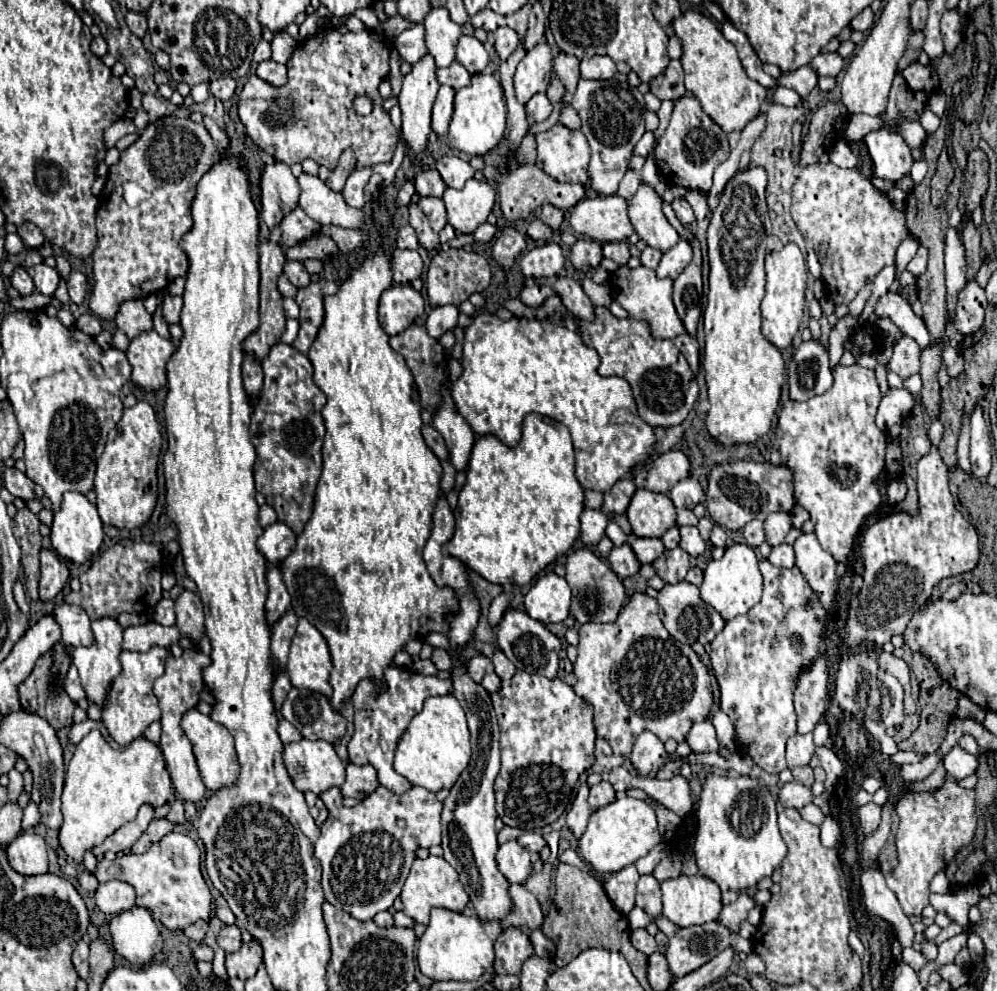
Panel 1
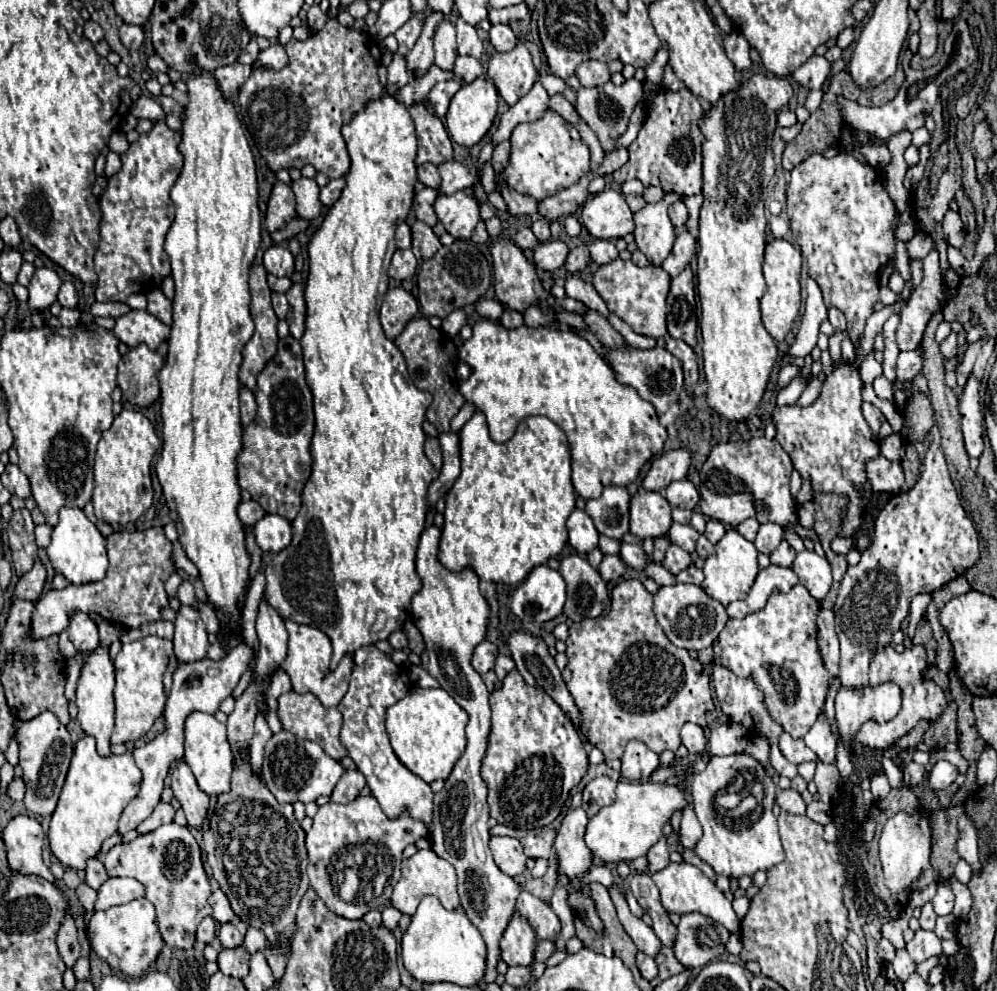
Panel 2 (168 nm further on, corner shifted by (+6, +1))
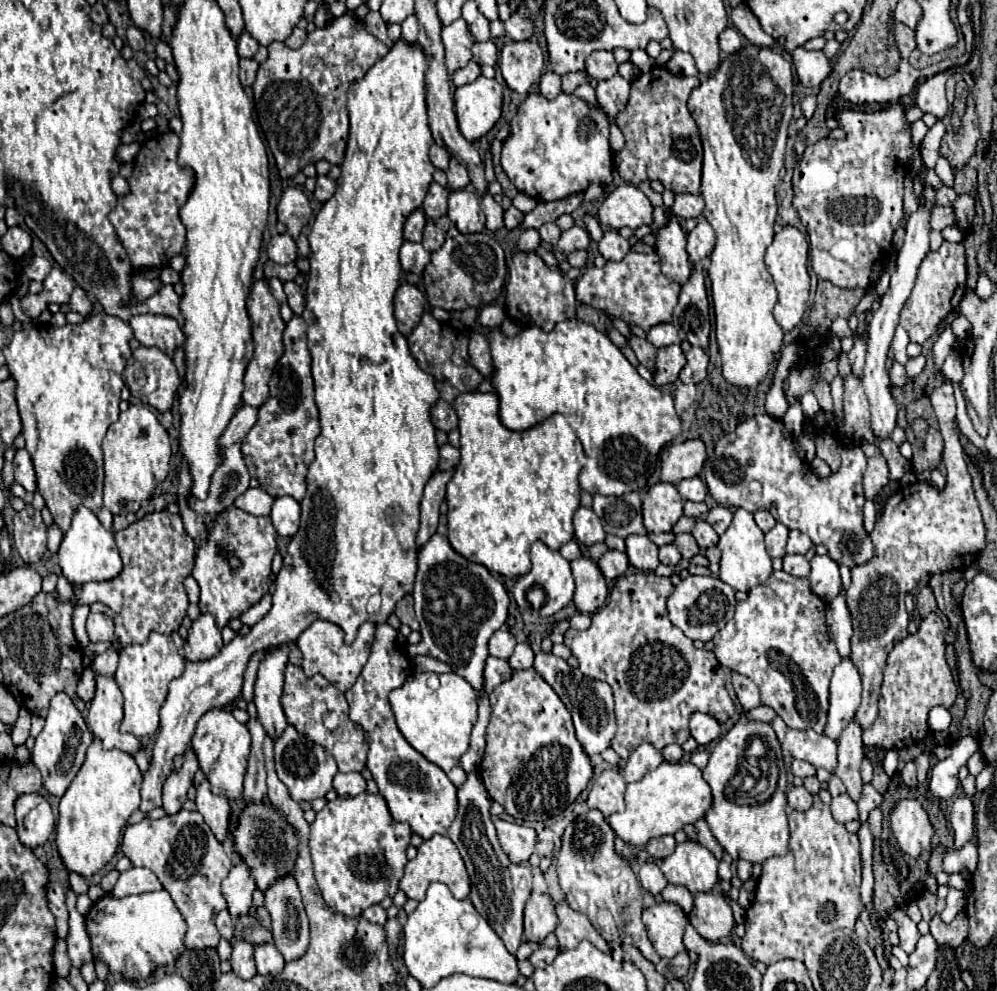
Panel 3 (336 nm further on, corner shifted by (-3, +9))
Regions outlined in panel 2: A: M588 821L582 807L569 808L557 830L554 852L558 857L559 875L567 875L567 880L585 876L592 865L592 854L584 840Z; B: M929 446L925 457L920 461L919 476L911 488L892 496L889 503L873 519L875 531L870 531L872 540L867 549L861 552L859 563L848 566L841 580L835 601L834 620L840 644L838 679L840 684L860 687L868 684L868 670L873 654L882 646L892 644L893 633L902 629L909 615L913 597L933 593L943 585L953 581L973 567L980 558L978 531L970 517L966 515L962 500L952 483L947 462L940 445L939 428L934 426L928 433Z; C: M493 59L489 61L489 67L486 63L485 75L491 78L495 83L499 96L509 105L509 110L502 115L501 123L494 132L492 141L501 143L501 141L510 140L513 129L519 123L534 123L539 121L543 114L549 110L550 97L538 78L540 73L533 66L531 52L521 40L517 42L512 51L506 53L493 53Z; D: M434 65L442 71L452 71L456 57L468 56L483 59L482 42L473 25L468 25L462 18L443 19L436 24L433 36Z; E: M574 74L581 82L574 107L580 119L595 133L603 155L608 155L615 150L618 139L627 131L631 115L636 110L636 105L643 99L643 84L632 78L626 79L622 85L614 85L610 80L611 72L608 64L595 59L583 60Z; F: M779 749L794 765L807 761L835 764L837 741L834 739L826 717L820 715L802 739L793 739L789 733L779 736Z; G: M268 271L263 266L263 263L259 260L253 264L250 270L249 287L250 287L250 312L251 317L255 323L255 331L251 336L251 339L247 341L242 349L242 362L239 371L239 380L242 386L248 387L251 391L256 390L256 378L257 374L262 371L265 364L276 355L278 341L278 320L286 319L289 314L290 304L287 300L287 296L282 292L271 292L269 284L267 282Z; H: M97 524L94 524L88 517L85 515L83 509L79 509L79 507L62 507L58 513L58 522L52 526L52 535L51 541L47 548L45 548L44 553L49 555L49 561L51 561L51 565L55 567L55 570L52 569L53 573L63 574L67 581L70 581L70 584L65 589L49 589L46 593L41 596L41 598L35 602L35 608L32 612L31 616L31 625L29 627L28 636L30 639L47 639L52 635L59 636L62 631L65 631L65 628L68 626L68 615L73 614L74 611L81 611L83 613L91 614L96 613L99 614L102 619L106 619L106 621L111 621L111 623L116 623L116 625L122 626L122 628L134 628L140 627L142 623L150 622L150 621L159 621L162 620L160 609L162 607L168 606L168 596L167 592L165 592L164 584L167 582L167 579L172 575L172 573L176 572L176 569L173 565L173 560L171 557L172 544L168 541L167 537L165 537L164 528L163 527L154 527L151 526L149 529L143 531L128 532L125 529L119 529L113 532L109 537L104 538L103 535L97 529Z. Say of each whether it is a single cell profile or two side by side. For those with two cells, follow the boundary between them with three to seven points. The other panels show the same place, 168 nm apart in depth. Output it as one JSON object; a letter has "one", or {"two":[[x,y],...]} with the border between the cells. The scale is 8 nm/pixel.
{"A":"one","B":"one","C":{"two":[[538,80],[515,104],[510,106]]},"D":{"two":[[454,21],[455,43],[458,55]]},"E":{"two":[[610,80],[595,86],[581,86]]},"F":{"two":[[803,738],[804,744],[818,761]]},"G":{"two":[[272,292],[271,306],[278,319]]},"H":{"two":[[106,538],[107,567],[105,574],[98,580],[70,584]]}}

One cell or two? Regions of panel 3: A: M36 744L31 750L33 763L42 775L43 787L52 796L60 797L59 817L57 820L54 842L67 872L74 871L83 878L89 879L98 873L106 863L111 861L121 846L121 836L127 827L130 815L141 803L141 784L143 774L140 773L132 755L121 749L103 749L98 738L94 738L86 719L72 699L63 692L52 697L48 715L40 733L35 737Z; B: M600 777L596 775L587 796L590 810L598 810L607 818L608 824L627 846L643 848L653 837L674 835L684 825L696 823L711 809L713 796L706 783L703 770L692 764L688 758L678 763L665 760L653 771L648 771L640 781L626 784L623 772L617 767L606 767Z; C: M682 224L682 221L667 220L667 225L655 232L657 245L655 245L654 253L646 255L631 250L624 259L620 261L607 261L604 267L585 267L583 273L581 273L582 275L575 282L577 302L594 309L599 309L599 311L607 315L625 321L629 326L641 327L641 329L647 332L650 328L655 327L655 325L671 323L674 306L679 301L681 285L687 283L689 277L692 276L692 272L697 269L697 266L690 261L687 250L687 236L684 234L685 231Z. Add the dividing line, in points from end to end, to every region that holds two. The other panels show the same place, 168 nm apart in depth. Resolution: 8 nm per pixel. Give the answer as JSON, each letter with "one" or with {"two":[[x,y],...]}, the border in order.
{"A":{"two":[[95,738],[86,748],[83,762],[61,798]]},"B":{"two":[[627,784],[624,793],[624,807],[621,811],[606,817]]},"C":{"two":[[655,251],[660,261],[660,271],[680,286]]}}

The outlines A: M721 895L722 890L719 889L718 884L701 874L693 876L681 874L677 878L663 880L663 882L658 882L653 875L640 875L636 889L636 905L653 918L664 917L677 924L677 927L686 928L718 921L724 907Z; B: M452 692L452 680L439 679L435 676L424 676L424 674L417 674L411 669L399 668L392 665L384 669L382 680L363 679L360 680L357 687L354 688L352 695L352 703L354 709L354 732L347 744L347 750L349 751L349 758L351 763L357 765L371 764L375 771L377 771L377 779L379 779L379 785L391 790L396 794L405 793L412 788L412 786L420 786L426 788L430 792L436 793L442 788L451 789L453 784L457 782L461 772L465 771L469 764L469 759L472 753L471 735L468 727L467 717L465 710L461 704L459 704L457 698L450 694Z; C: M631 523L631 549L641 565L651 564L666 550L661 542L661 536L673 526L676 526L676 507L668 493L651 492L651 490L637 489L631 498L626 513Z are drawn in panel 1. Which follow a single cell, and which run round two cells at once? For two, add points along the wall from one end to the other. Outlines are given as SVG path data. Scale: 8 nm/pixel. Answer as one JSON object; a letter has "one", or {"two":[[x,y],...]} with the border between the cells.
{"A":{"two":[[660,882],[661,899],[662,916]]},"B":{"two":[[449,693],[430,695],[396,741],[393,768],[412,785]]},"C":{"two":[[632,536],[646,537],[660,538]]}}

